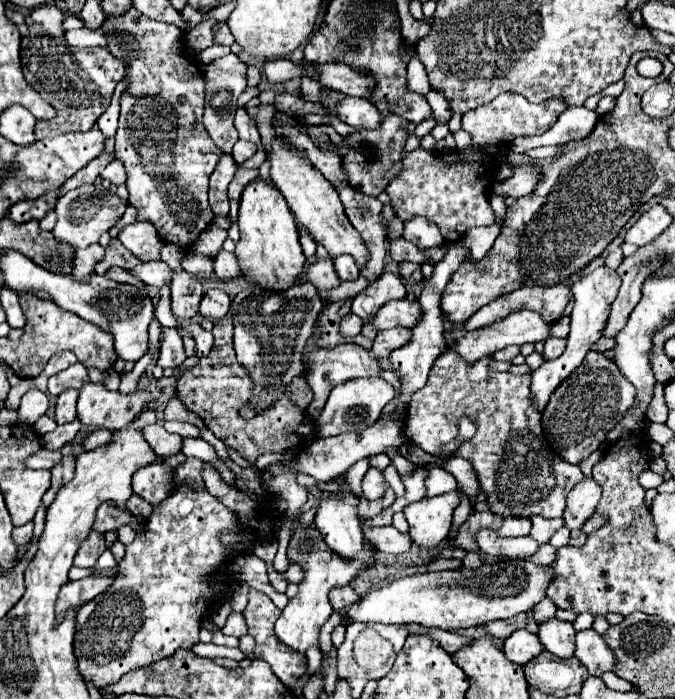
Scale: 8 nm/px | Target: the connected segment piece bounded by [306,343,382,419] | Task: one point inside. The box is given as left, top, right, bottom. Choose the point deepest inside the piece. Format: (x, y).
(328, 367)

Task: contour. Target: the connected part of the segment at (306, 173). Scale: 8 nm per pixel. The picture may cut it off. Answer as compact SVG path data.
M280 137L274 139L270 163L272 163L272 169L270 169L272 181L276 181L276 187L284 195L296 221L300 221L316 237L316 241L328 249L328 253L348 253L354 257L358 269L364 271L370 253L360 233L356 233L356 229L348 221L336 189L322 177L322 173L316 167L312 167L308 161L300 157L294 157L294 153L288 149L288 143Z

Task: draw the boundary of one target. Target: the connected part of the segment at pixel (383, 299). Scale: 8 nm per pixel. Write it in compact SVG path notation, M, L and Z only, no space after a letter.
M382 273L378 281L372 281L368 289L364 289L352 303L352 313L358 315L362 321L372 319L382 305L392 299L404 299L406 289L400 277L392 273Z

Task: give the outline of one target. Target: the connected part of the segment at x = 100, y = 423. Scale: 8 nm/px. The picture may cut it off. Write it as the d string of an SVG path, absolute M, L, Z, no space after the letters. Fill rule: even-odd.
M88 383L80 389L78 419L86 427L104 427L110 431L122 429L142 411L156 411L158 399L146 387L138 387L130 395L108 391L104 385Z

